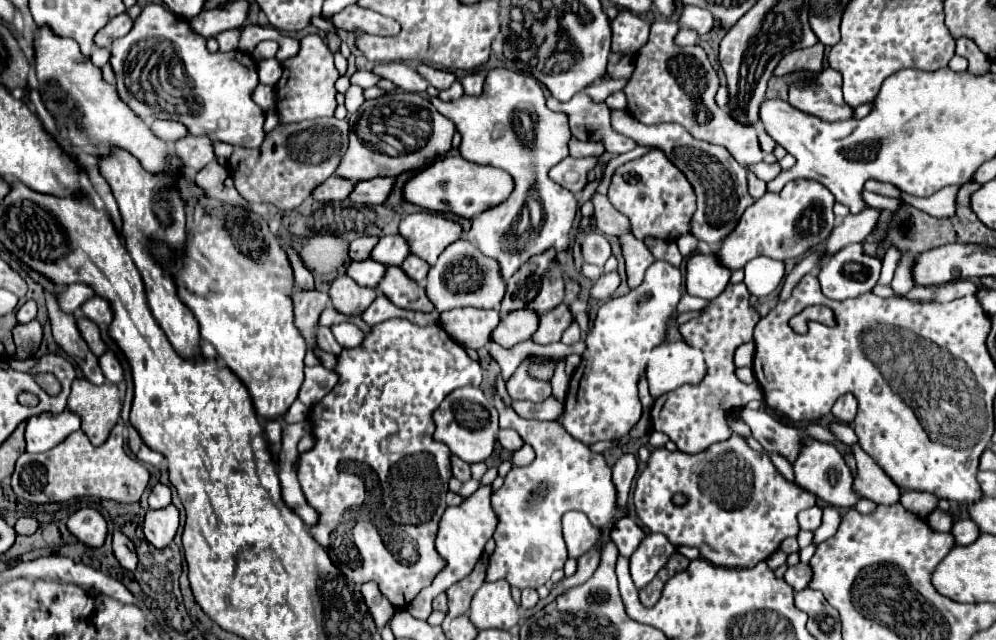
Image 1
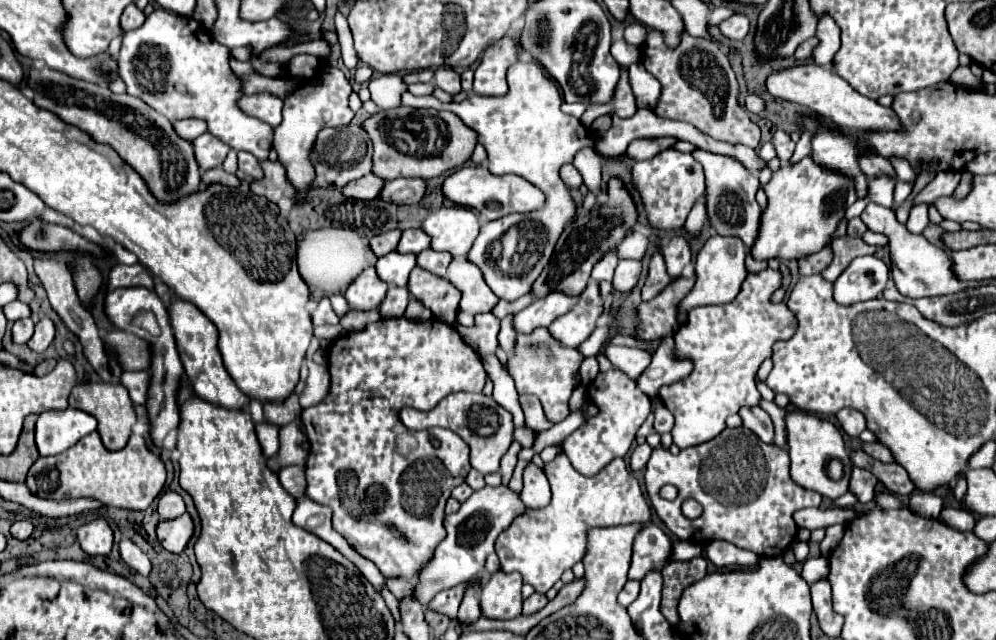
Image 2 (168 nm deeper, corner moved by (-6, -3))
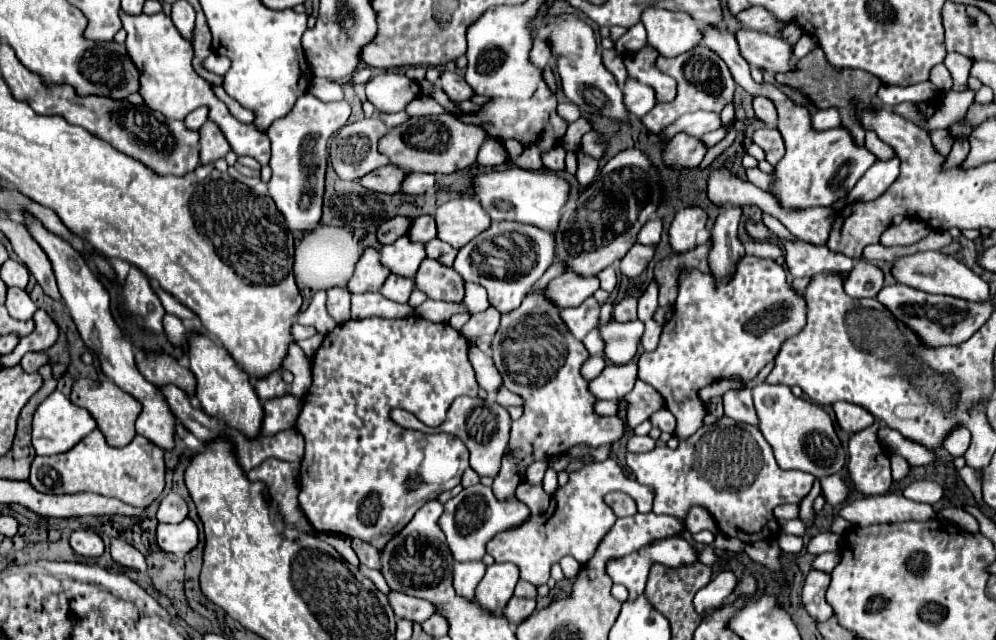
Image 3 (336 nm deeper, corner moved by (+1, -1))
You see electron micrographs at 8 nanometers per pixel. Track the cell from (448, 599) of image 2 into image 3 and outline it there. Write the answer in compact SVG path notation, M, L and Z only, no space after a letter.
M390 592L388 600L390 600L398 618L406 618L406 620L412 620L412 622L422 624L424 620L428 620L436 612L432 602L422 600L422 598L414 598L414 596L408 596L408 594L402 594L402 592Z

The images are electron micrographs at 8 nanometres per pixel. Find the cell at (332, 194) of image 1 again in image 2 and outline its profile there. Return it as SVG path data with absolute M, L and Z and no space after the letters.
M369 174L369 176L363 176L359 180L353 180L349 182L345 188L343 188L343 194L347 198L359 198L359 200L373 200L381 194L381 186L385 184L385 180L377 178L375 174Z

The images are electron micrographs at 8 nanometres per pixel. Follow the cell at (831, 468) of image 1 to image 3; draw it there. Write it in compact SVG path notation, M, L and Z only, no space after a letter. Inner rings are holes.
M756 384L752 388L754 394L754 406L760 418L760 432L764 434L764 438L770 442L770 446L774 448L774 456L776 462L782 470L802 470L802 472L810 472L812 476L816 476L818 480L824 476L832 476L838 474L844 464L844 450L842 444L834 432L834 424L830 420L830 416L814 402L796 398L788 386L770 386L770 384ZM814 434L822 434L830 440L830 444L826 444L826 450L822 454L810 454L808 452L808 438Z

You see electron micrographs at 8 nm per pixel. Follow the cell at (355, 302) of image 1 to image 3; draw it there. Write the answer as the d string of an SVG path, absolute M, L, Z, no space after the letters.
M368 248L356 264L356 272L348 282L350 294L364 294L364 292L378 292L390 272L380 266L378 250Z

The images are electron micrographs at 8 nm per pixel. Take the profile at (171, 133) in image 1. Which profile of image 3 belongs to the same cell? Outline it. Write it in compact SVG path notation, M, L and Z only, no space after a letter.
M196 108L184 118L184 124L188 130L198 130L206 122L206 118L208 118L208 108Z

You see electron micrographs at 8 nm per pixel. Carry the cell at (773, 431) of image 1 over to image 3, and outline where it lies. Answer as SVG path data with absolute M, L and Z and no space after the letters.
M750 388L730 390L724 394L724 416L732 418L736 422L746 422L746 424L758 426L758 416L756 416Z

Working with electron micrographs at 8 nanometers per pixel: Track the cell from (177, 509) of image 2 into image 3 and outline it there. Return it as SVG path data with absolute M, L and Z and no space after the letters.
M170 492L168 496L164 496L164 500L160 502L158 512L156 512L158 522L170 522L170 524L178 524L178 522L182 522L186 516L188 516L188 506L186 506L186 502L184 502L178 494L174 494L174 492Z

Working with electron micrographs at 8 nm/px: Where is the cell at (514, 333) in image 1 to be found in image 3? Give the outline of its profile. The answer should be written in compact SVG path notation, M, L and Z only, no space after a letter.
M566 272L558 278L554 278L546 290L544 296L548 302L552 302L556 308L574 308L580 306L588 296L592 296L598 290L598 278L590 276L590 278L580 278L574 276L572 272Z

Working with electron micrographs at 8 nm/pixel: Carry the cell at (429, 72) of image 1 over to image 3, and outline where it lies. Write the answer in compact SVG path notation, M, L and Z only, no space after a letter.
M454 72L440 74L440 88L448 94L450 100L468 100L474 94L472 88L468 88L466 80Z

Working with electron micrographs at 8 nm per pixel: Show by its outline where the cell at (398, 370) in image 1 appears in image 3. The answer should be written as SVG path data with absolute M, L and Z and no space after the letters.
M410 316L410 318L402 318L402 320L386 320L386 318L364 318L364 320L348 320L344 324L338 324L332 332L326 334L324 342L320 344L314 362L312 362L312 376L314 382L308 388L306 396L304 396L304 404L302 404L302 412L296 420L296 430L304 436L306 440L306 454L302 460L302 468L300 468L300 508L304 512L304 516L308 518L308 522L318 530L318 532L328 532L328 534L340 534L346 538L360 538L368 544L372 544L376 550L384 550L384 546L396 536L396 532L400 532L410 520L412 516L428 502L438 498L444 490L452 490L456 484L460 484L462 472L468 468L468 448L464 446L464 442L456 436L438 432L438 434L422 434L416 430L404 430L402 426L398 426L396 422L390 420L390 410L392 408L402 408L412 412L420 421L427 426L439 426L446 419L446 412L450 407L450 402L462 394L466 396L476 396L478 394L478 382L474 376L474 368L470 366L468 360L468 340L454 330L450 324L434 324L426 318L420 316Z

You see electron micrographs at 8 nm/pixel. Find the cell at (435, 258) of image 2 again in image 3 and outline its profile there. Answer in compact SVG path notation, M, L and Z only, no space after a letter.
M436 238L426 242L426 256L428 258L434 258L438 262L442 262L444 266L452 266L454 264L454 258L456 258L456 250L450 248L450 244L444 244L442 240L438 242Z

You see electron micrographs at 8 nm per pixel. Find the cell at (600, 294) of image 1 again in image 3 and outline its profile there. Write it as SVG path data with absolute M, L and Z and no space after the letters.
M634 244L630 252L620 260L620 272L626 278L638 278L642 270L648 266L648 262L652 260L652 256L654 256L654 248Z

